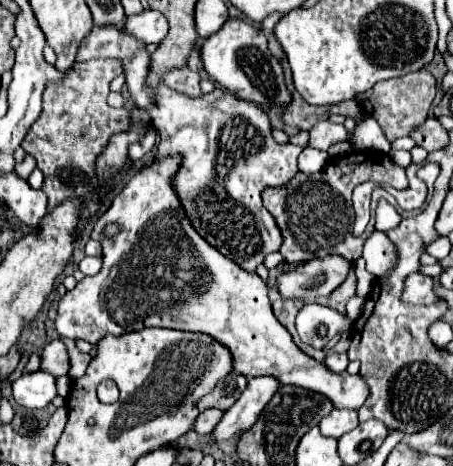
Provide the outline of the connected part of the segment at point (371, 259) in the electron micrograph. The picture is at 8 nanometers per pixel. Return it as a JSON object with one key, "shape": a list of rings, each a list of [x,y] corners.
{"shape":[[[373,231],[363,247],[363,259],[367,263],[367,271],[375,277],[383,277],[395,267],[397,261],[397,251],[395,245],[387,239],[385,233]]]}

